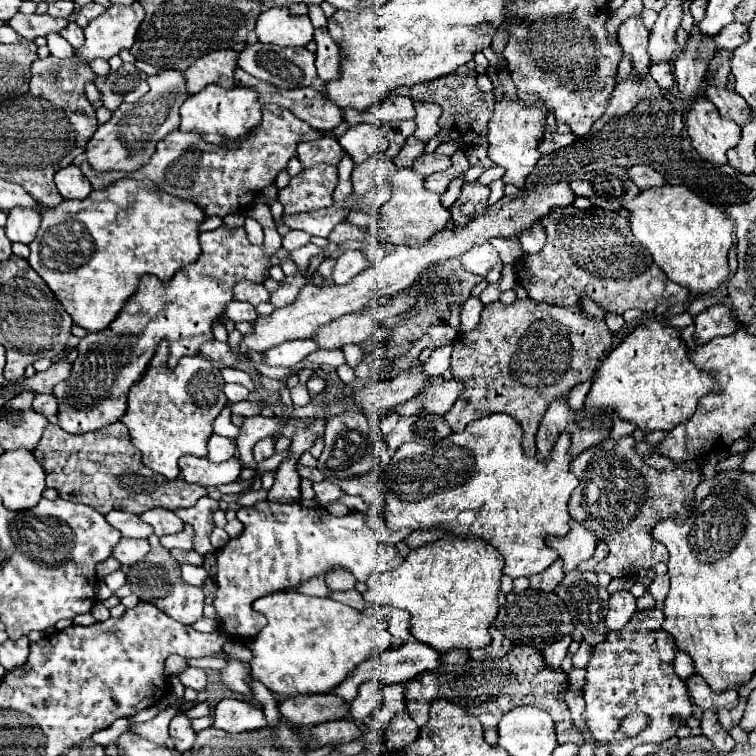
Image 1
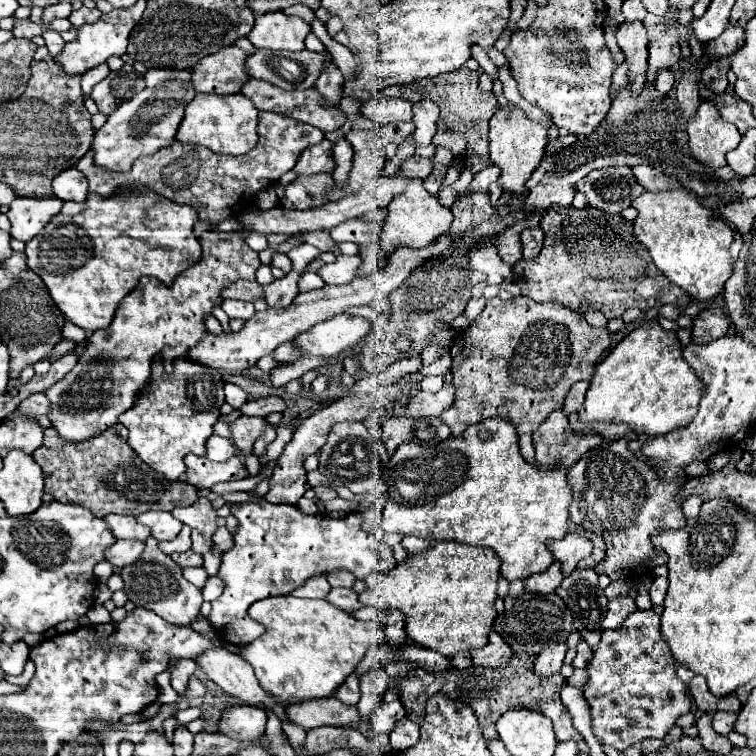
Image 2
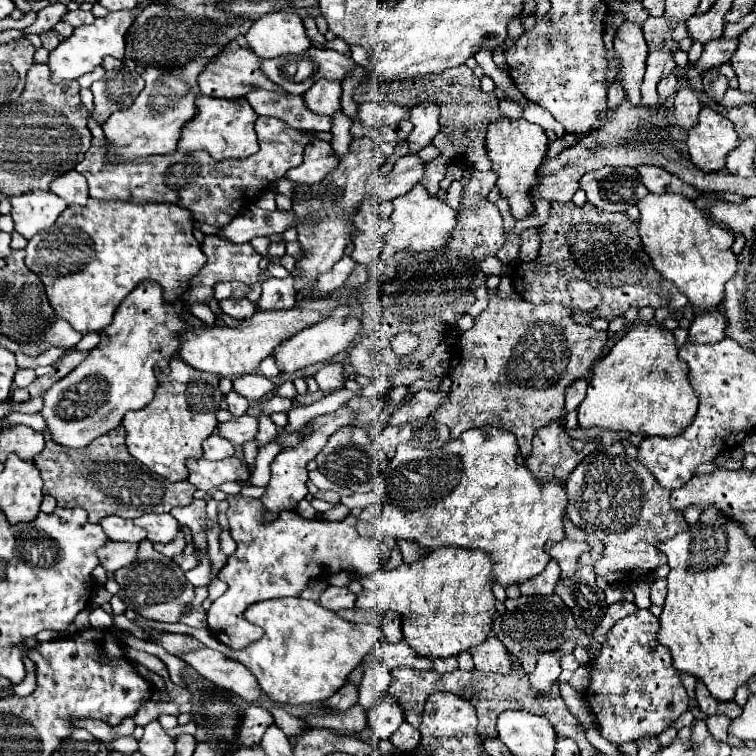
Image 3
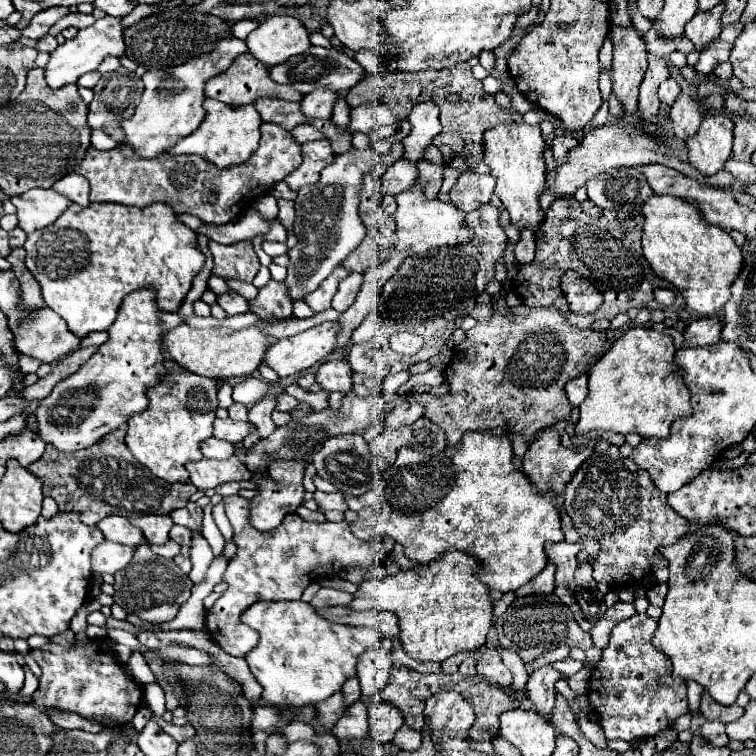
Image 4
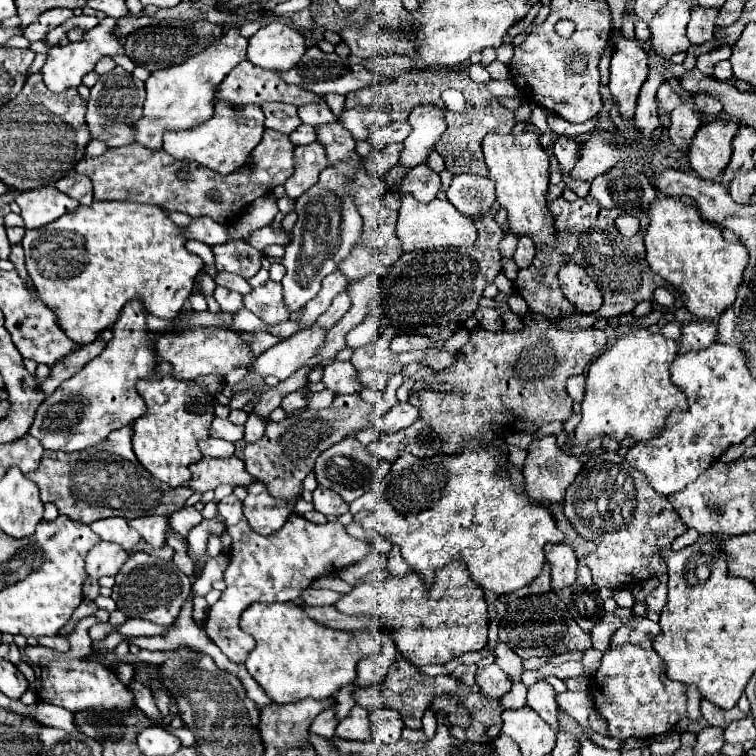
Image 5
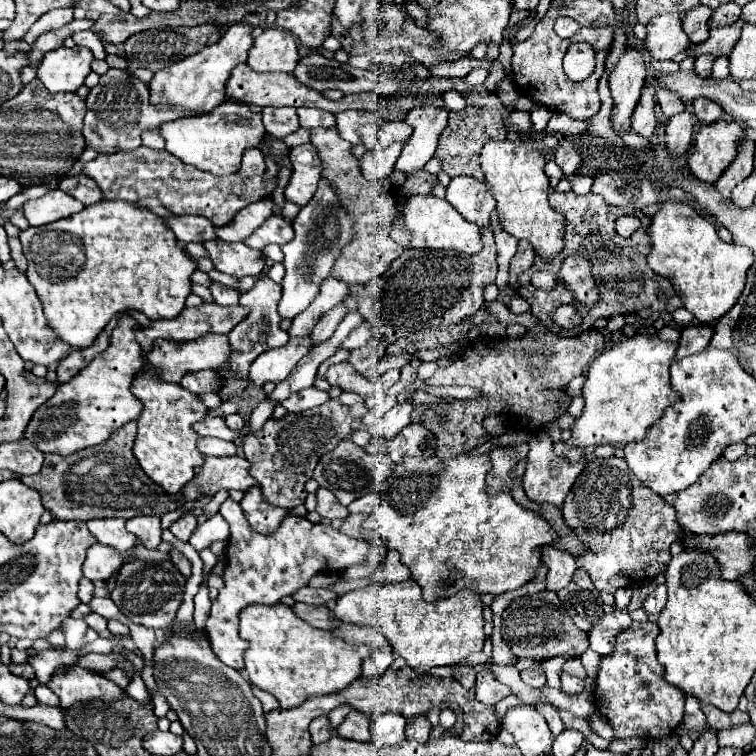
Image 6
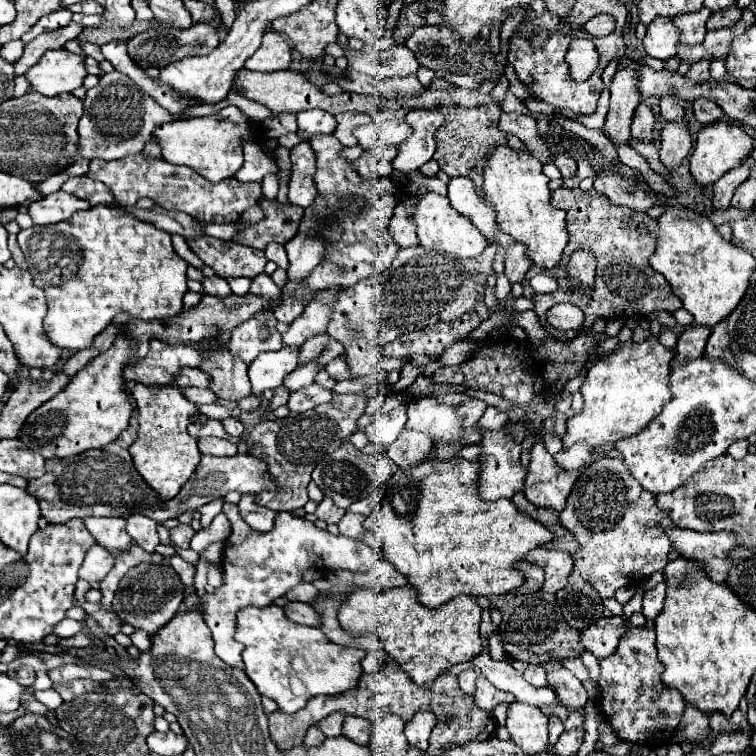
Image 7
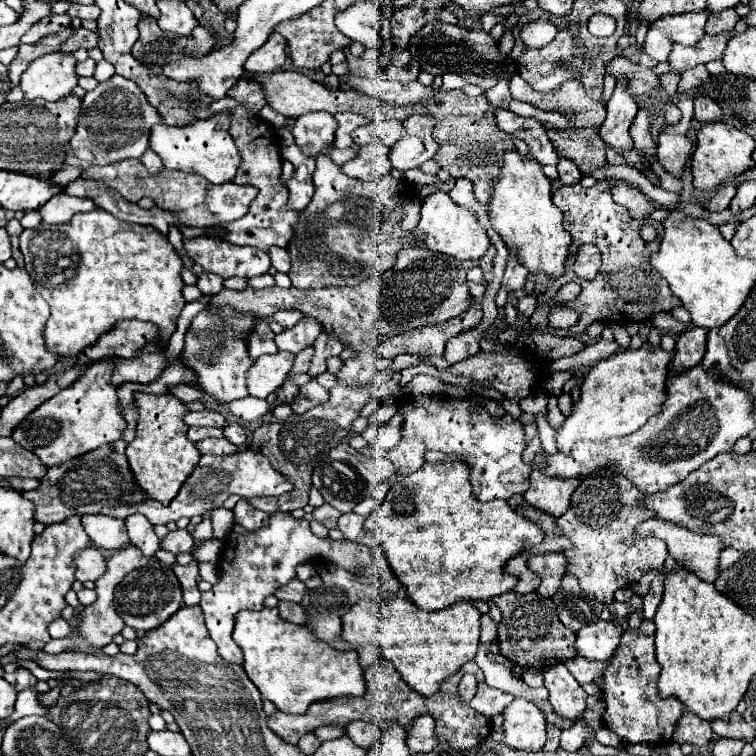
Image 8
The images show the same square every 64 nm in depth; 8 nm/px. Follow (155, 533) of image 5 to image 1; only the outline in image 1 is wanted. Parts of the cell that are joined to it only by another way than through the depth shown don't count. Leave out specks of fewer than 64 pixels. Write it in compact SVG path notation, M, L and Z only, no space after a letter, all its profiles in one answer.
M154 508L150 512L144 512L140 518L144 522L148 522L158 536L176 534L176 532L180 532L184 528L184 522L178 520L178 516L174 512L166 512L162 508Z

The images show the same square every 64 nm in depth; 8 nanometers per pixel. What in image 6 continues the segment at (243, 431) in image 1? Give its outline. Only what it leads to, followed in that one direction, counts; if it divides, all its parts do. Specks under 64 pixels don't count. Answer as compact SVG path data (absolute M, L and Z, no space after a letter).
M208 416L206 420L194 424L194 430L200 434L200 436L216 436L216 438L222 438L222 440L236 440L238 438L238 432L226 428L226 422L224 418L220 416Z

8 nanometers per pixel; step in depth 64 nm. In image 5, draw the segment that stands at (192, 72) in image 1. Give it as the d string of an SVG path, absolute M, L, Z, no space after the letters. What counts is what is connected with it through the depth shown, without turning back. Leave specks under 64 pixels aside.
M242 60L240 64L236 64L236 68L232 68L232 72L222 80L222 86L216 88L216 100L234 104L234 106L244 106L244 104L262 104L262 102L288 102L294 106L302 106L308 102L318 102L318 96L300 88L300 86L292 86L282 82L280 74L274 70L262 70L256 68L254 64L250 64L248 60Z

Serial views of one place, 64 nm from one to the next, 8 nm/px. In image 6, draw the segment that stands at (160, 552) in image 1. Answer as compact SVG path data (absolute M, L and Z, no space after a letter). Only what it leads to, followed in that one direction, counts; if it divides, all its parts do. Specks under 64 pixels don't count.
M130 560L120 568L110 598L130 622L154 630L168 630L182 604L184 590L186 590L186 576L172 562Z

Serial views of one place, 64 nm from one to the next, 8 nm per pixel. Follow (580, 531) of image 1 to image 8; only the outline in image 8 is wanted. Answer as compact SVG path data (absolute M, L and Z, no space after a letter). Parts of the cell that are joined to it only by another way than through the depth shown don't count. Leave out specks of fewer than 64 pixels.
M548 552L548 554L528 554L528 566L542 578L538 586L538 594L554 596L562 586L562 576L568 570L568 560L562 552Z

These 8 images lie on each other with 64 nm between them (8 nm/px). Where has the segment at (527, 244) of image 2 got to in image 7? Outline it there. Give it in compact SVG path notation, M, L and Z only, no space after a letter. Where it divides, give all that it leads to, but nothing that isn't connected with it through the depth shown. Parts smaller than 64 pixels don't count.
M514 244L506 254L506 276L510 282L522 282L524 274L530 270L532 262L528 260L526 244Z

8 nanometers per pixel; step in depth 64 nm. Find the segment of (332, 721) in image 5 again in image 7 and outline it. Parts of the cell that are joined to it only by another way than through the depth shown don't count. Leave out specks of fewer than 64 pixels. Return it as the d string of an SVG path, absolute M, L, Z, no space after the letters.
M312 724L308 730L308 736L306 736L306 746L320 746L324 740L326 740L326 736L318 728L318 724Z

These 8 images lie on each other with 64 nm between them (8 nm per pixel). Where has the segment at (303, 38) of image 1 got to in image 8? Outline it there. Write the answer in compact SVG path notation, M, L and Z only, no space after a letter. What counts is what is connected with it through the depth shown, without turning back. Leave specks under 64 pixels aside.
M272 32L270 40L252 52L252 56L246 60L246 72L276 72L284 66L286 60L286 40L280 34Z

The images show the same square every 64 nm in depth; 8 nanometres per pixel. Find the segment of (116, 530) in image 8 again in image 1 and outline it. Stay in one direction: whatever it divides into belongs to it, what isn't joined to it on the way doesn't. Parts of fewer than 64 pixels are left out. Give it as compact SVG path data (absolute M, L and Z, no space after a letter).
M118 510L108 512L106 520L110 520L110 524L118 528L124 538L148 538L154 534L150 524L142 522L140 516L134 516L130 512L118 512Z

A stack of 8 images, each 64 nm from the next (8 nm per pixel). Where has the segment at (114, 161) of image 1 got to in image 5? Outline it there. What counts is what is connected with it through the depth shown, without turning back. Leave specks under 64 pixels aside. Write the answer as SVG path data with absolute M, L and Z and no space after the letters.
M230 28L218 42L214 42L204 52L192 56L180 66L170 66L156 70L146 80L146 102L142 118L134 122L134 142L150 148L152 152L162 150L162 136L168 130L188 130L196 128L208 120L214 112L214 90L222 78L246 58L248 40L238 34L238 28Z

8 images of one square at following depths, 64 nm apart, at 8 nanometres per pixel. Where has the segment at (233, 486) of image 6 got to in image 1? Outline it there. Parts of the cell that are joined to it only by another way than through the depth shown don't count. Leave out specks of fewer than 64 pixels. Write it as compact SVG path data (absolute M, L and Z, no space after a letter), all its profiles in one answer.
M184 456L178 466L180 466L182 480L186 480L188 484L200 484L200 486L220 486L220 484L236 482L242 470L238 458L230 458L222 464L214 464L208 458Z

